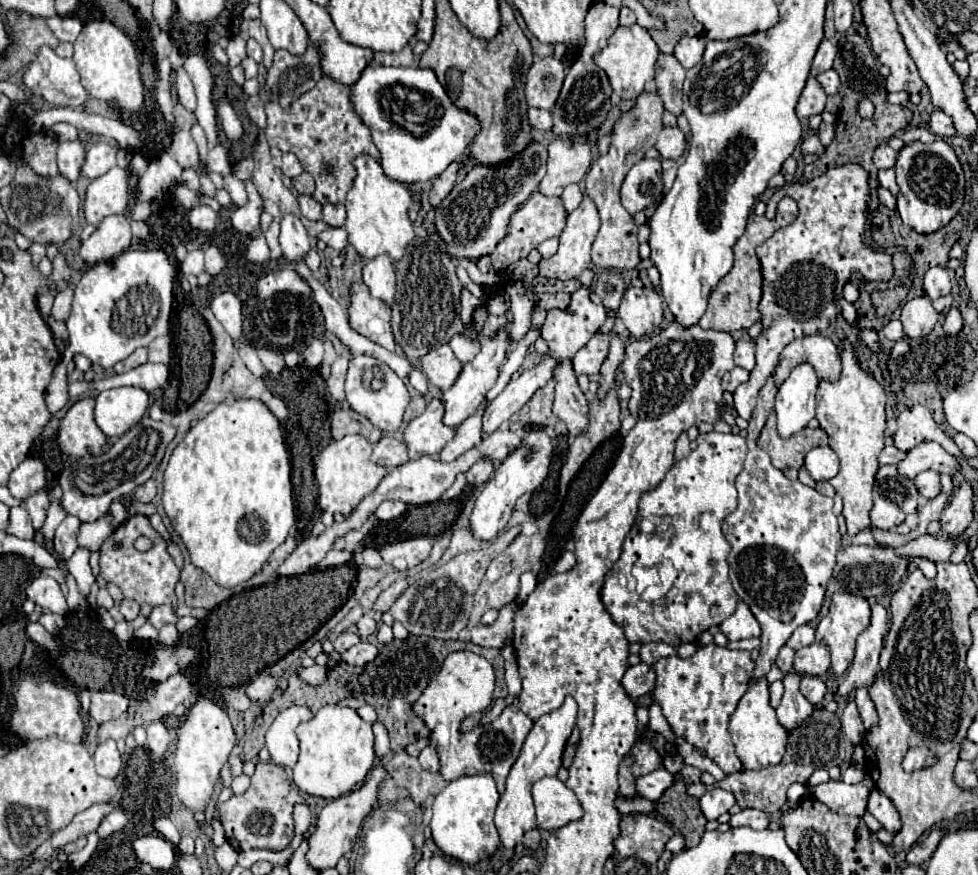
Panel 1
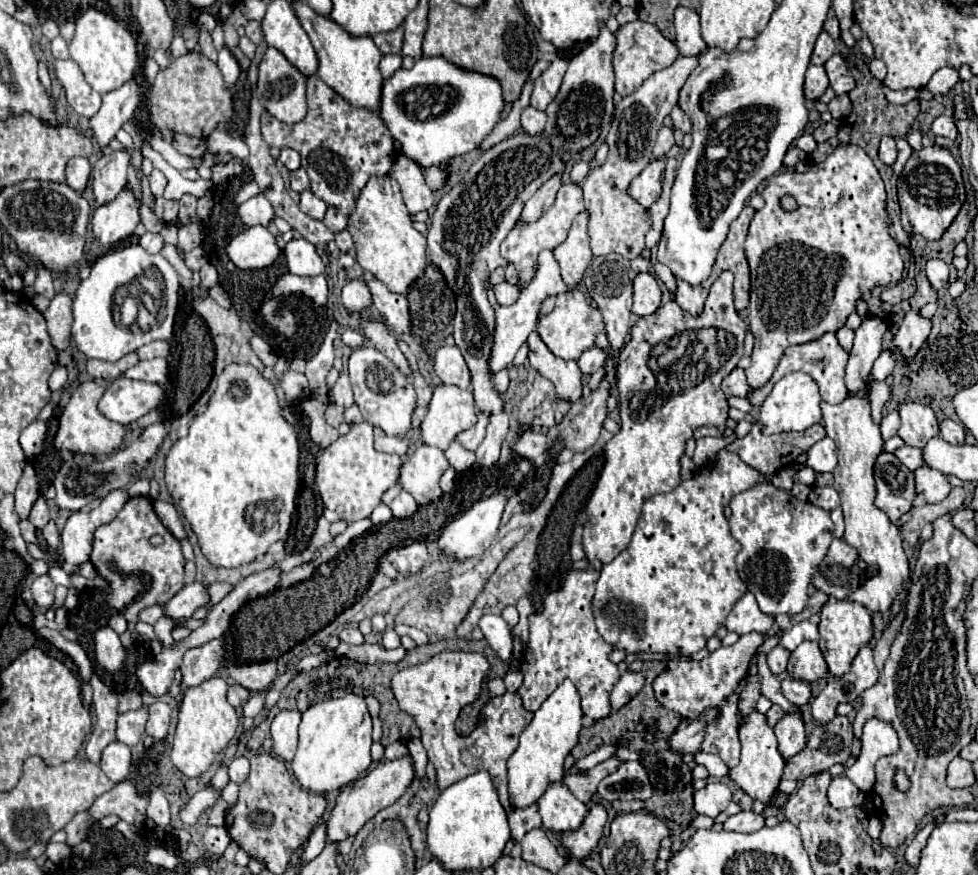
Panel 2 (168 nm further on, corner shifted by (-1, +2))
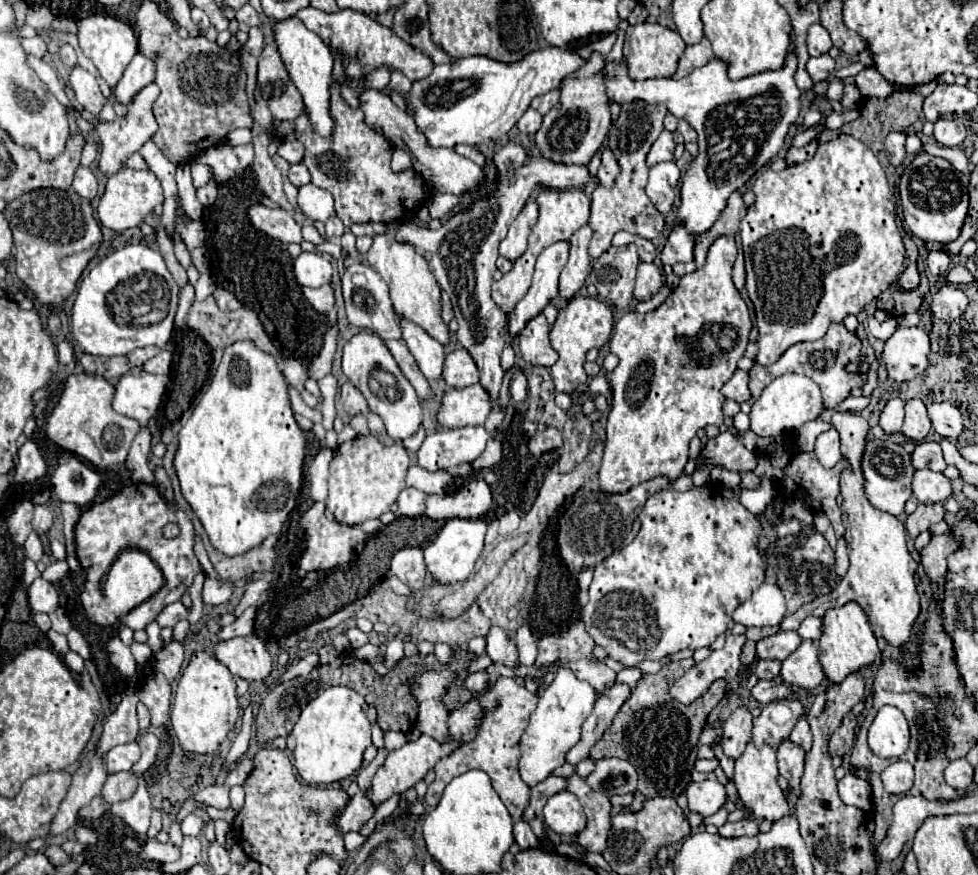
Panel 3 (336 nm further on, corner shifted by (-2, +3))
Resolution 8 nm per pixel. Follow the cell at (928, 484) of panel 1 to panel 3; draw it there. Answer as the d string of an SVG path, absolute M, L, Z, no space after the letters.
M917 469L913 475L913 495L921 503L943 503L951 495L951 481L943 473Z

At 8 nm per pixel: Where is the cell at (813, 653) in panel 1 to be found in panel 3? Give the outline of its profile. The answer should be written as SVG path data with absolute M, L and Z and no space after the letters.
M803 641L783 663L781 679L785 685L813 689L823 681L823 667L819 663L819 641Z

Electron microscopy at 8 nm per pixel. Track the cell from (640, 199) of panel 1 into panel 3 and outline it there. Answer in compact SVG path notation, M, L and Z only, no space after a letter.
M669 161L669 163L657 163L655 167L649 169L649 183L647 183L647 197L653 201L653 205L667 215L673 209L675 203L675 187L671 185L669 177L677 177L677 183L681 179L679 167Z

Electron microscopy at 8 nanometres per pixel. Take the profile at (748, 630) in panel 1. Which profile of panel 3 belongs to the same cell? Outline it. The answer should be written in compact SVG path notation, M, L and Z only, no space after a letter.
M763 583L749 601L739 605L733 613L733 621L745 627L765 627L779 625L785 613L785 597L775 583Z

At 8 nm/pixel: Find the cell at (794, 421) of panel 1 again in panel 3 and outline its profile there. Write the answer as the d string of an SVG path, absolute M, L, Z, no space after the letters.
M787 373L787 375L777 377L775 381L771 381L763 389L761 397L753 403L751 413L749 413L751 431L759 437L781 435L787 429L799 429L803 423L817 419L821 411L823 411L823 401L821 401L819 387L809 377Z

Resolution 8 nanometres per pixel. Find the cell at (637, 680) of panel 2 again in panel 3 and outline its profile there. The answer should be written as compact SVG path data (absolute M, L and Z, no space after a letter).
M615 683L611 689L607 689L605 693L599 695L593 713L587 717L587 721L583 723L583 731L581 731L581 739L579 743L565 755L565 761L571 765L581 763L583 759L589 757L591 747L603 737L603 733L609 729L611 721L615 719L615 715L619 713L621 705L627 701L631 689L629 685L619 685Z

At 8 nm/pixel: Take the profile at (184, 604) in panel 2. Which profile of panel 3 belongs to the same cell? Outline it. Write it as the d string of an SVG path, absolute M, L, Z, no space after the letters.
M207 577L205 585L203 585L203 603L211 603L211 605L219 605L219 603L227 603L229 597L233 595L233 583L229 579L213 579Z

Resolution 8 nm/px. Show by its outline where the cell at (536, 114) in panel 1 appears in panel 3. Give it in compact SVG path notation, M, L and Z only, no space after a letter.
M529 107L529 109L523 113L523 117L517 121L517 129L519 129L521 133L529 133L529 135L533 135L533 133L539 131L541 121L543 121L541 113L537 113L535 109Z

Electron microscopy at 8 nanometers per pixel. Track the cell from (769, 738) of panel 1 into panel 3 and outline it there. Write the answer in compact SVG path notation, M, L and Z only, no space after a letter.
M747 745L745 753L739 757L739 761L735 761L735 787L737 787L737 793L741 797L741 801L745 803L745 807L755 815L755 817L761 817L761 819L767 819L771 823L779 821L781 817L789 815L789 805L787 805L787 799L785 799L785 793L783 789L777 785L777 759L775 759L775 751L771 747L763 747L763 749L757 749L755 745Z

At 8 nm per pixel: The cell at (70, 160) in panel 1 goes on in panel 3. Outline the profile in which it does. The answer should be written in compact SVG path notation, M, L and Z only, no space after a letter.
M79 167L75 171L75 179L73 179L73 189L79 197L83 199L93 199L97 195L97 179L91 173L89 167Z

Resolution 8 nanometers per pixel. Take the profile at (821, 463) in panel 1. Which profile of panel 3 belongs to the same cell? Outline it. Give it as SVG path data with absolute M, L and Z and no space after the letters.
M831 427L829 431L821 433L815 441L815 455L819 459L819 463L823 467L835 467L835 463L841 459L841 441L839 441L839 433L835 427Z

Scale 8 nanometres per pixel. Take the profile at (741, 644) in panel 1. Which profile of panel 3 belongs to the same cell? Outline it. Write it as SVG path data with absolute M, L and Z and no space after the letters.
M807 717L799 719L799 723L795 725L795 729L789 735L789 741L795 743L795 745L799 745L805 751L811 749L811 731L809 731L809 725L807 725Z

